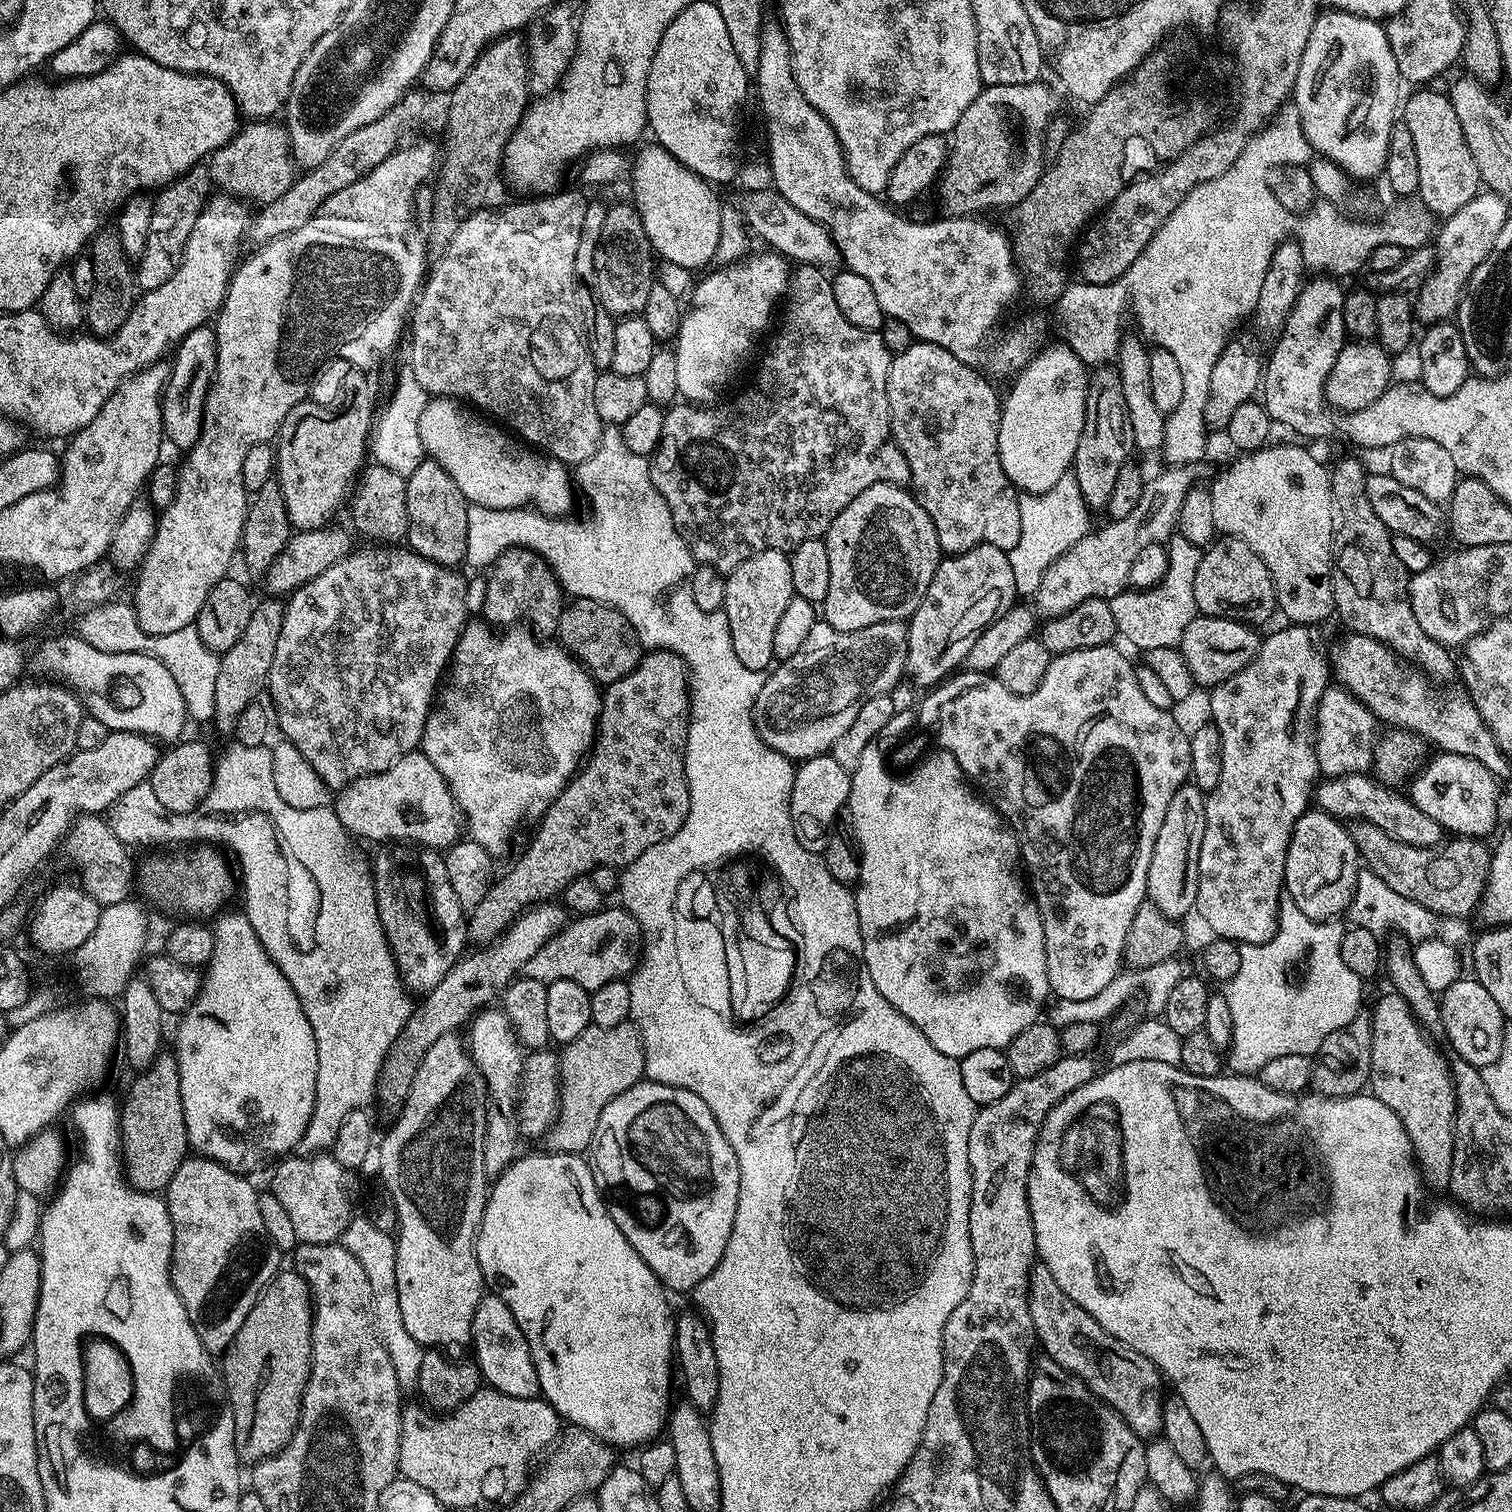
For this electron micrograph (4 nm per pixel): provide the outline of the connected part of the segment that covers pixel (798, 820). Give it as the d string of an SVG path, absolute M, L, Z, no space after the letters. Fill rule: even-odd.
M830 754L810 758L796 768L794 786L788 795L788 809L794 834L798 842L806 846L806 850L823 853L830 835L828 827L835 822L839 812L845 811L851 785L849 769L838 766L838 762Z

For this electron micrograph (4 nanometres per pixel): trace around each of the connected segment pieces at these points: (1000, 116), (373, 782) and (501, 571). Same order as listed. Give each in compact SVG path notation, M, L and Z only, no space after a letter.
M989 84L981 87L978 98L962 110L962 118L950 133L950 151L944 171L938 177L934 193L940 199L940 208L945 217L975 217L984 214L987 208L1008 208L1018 205L1042 178L1046 167L1044 160L1044 131L1048 119L1056 112L1056 96L1044 85L1035 84Z
M423 750L406 754L384 772L350 782L335 796L340 825L353 837L421 844L419 847L424 850L447 850L462 836L460 808L442 774L438 774Z
M510 548L501 552L490 569L490 575L482 613L489 625L516 626L523 622L537 637L552 638L557 635L560 615L566 607L566 596L548 561L528 548Z

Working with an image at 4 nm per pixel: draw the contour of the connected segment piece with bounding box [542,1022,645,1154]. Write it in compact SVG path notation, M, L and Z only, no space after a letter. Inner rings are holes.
M625 1022L616 1026L598 1026L589 1024L586 1030L576 1040L563 1045L559 1053L560 1058L560 1112L556 1115L556 1121L552 1128L542 1138L542 1144L549 1152L574 1152L584 1154L592 1147L594 1130L598 1130L598 1118L602 1118L602 1110L618 1098L630 1086L641 1083L645 1079L644 1074L644 1047L640 1031L631 1022Z

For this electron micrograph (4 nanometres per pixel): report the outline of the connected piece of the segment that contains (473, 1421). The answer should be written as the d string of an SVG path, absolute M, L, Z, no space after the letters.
M487 1386L453 1412L433 1414L427 1407L412 1404L403 1414L399 1475L430 1490L448 1510L476 1508L483 1500L511 1504L528 1487L534 1465L562 1435L562 1417L547 1400L514 1398Z

